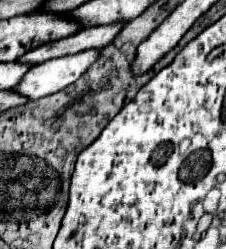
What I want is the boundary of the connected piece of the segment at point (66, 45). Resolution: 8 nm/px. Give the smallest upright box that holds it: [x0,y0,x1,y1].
[17,25,123,65]

